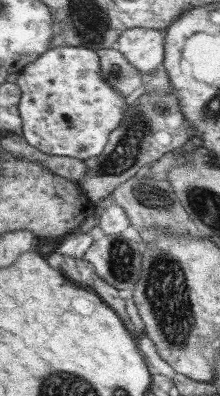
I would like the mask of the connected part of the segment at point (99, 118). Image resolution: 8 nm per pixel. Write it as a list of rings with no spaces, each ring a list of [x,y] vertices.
[[[48,49],[36,61],[22,67],[16,87],[24,91],[20,99],[24,143],[48,157],[72,157],[80,161],[100,157],[108,133],[118,127],[128,111],[124,95],[104,79],[100,55],[92,49]]]

